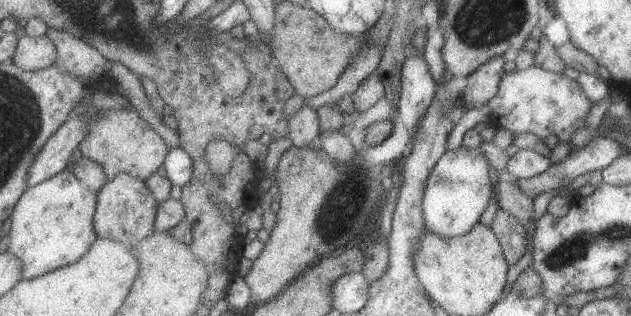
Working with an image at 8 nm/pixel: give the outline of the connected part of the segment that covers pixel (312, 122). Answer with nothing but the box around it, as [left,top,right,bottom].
[290,105,324,148]

